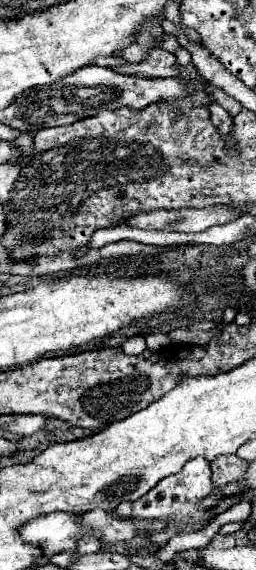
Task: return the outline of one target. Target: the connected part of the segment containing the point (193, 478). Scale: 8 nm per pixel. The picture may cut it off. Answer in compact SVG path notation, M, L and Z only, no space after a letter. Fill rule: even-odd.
M194 458L194 460L186 462L186 466L182 468L180 474L164 478L144 498L140 498L140 500L136 500L132 504L132 516L130 518L134 518L134 520L158 518L158 520L168 522L168 526L162 532L146 536L154 546L166 546L168 540L178 536L178 534L202 530L216 518L216 510L214 508L202 508L200 506L200 500L204 500L204 498L208 498L212 494L212 480L210 480L208 466L210 464L204 458Z

